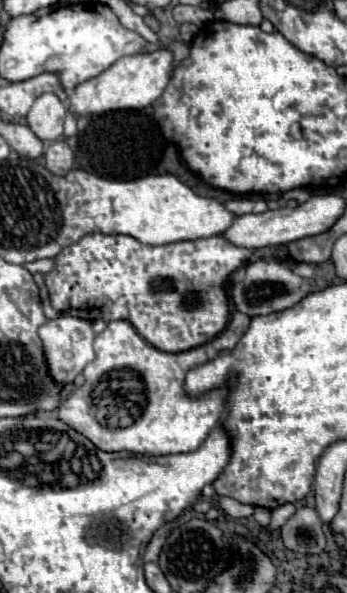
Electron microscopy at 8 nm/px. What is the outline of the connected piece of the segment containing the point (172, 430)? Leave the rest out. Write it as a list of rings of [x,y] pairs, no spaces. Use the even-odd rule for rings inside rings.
[[[234,311],[226,329],[204,345],[180,353],[166,353],[146,343],[130,321],[112,321],[94,339],[94,361],[86,365],[86,383],[76,389],[60,407],[58,417],[88,437],[98,449],[108,453],[128,451],[144,457],[196,451],[210,431],[218,427],[226,407],[224,391],[212,391],[202,397],[188,397],[182,391],[184,375],[190,367],[212,361],[222,349],[232,349],[244,335],[250,317]],[[104,423],[134,423],[128,427],[106,427]]]

